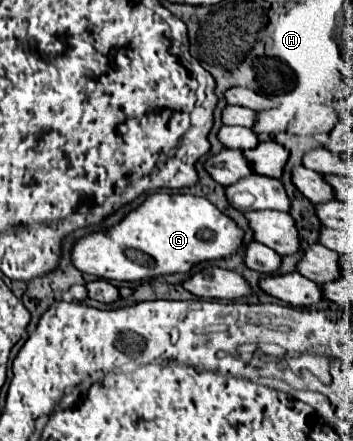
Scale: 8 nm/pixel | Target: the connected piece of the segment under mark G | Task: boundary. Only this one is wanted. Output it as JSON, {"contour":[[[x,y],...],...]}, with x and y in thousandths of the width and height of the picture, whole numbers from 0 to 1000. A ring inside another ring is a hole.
{"contour":[[[431,440],[323,517],[227,540],[204,567],[204,594],[221,612],[295,635],[402,639],[436,626],[533,621],[567,594],[663,580],[686,562],[686,535],[691,522],[589,449],[544,440]],[[363,567],[397,571],[408,590],[368,590]]]}

